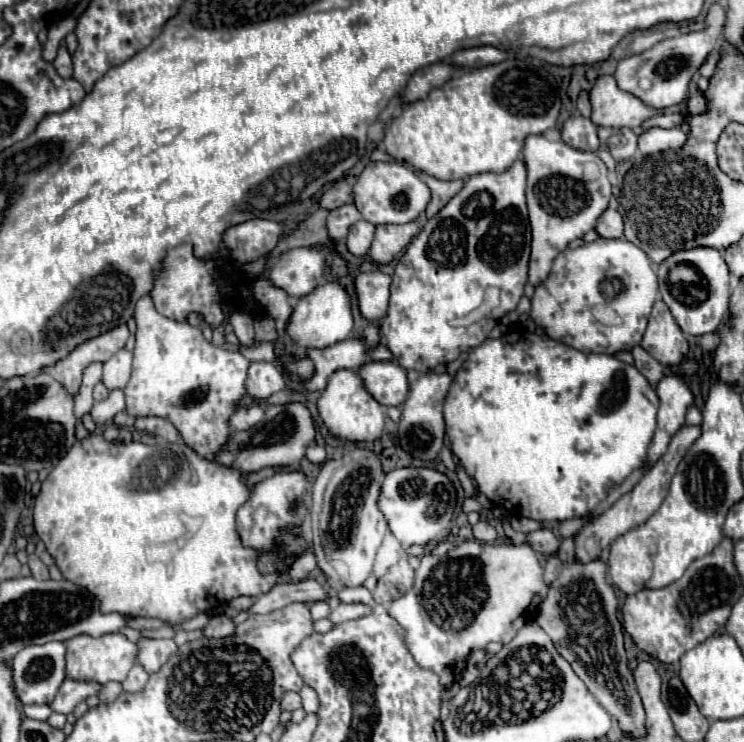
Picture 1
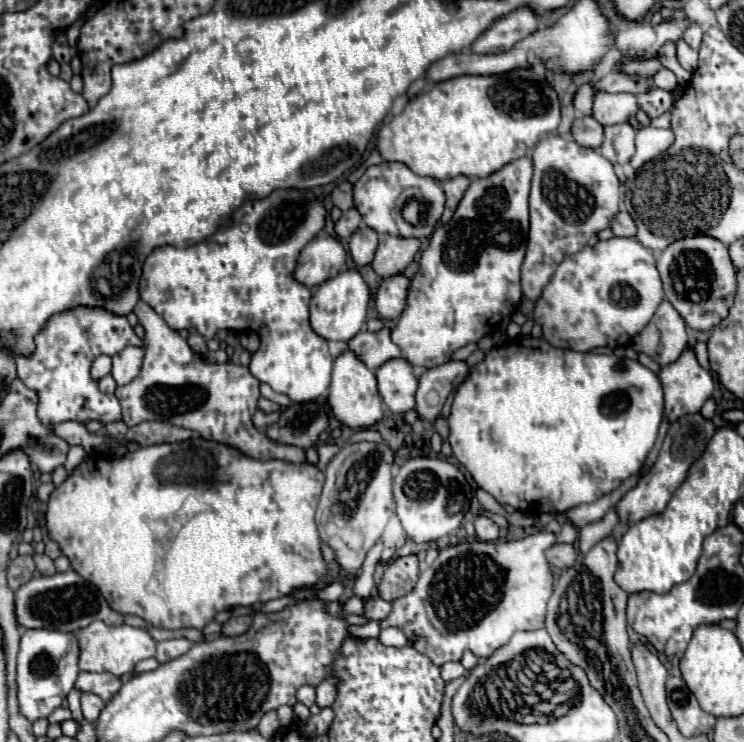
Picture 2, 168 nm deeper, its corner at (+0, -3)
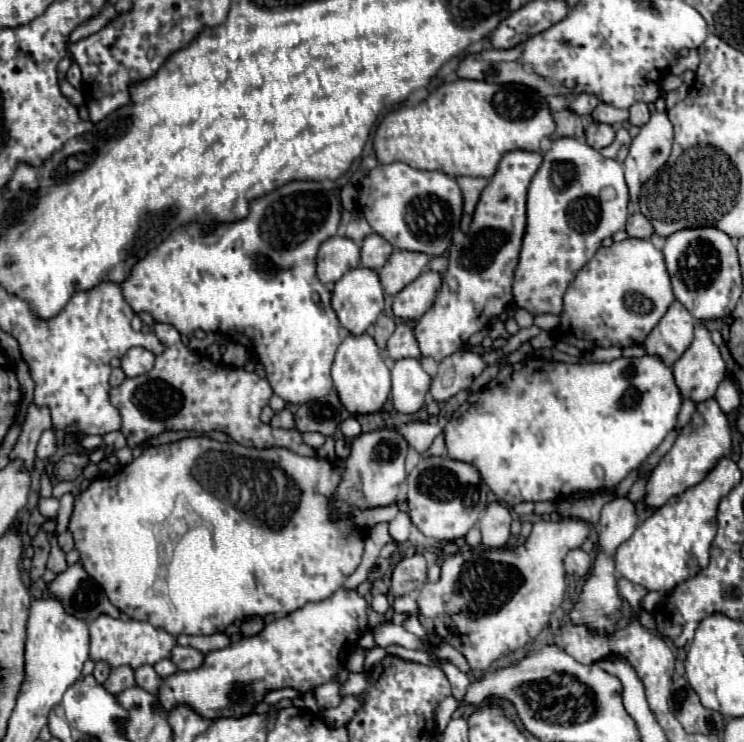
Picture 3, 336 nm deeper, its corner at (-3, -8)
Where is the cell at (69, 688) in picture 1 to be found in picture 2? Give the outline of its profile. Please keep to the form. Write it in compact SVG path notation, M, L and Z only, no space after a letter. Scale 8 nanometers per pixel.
M79 672L79 678L75 682L75 690L79 692L91 692L103 698L105 702L121 688L121 680L109 672L103 674L91 674L91 672Z

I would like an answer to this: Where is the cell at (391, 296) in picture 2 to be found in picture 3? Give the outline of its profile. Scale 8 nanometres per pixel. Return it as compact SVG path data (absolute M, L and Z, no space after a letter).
M424 271L416 281L412 281L406 289L394 295L392 311L396 317L404 321L418 321L434 303L438 289L442 285L442 273Z

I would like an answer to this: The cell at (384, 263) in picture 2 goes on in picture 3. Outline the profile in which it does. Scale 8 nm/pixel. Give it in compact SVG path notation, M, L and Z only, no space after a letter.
M394 251L388 263L380 269L380 281L388 295L400 293L406 285L410 285L420 273L426 271L430 257L424 253L412 251Z

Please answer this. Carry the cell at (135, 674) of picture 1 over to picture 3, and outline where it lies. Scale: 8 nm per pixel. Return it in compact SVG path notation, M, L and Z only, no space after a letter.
M162 659L162 661L158 661L158 663L154 665L154 669L156 669L162 677L170 677L170 675L178 673L178 667L176 667L170 659Z

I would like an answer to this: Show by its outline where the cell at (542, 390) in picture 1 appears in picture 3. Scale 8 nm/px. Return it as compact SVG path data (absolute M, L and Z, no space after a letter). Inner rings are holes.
M644 355L644 357L620 357L614 359L610 363L554 363L554 361L544 361L544 359L536 359L530 357L526 361L520 361L516 365L508 365L500 371L500 375L494 381L496 385L490 389L484 389L478 395L472 395L464 405L460 405L452 417L448 419L448 423L444 425L444 443L448 449L448 457L456 459L456 461L464 461L474 465L480 475L482 481L496 493L496 497L508 505L518 505L522 501L552 501L552 499L566 499L576 491L596 491L600 487L612 487L618 485L632 469L640 467L646 457L656 451L656 447L664 441L664 437L668 435L668 431L672 431L676 427L678 421L678 413L682 407L682 393L674 381L672 369L654 355ZM596 469L602 469L604 475L596 477Z

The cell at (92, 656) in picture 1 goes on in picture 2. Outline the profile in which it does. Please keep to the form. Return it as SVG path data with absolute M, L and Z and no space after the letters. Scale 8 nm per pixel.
M91 622L87 628L77 632L77 640L79 640L79 668L85 672L111 672L115 676L123 676L127 672L131 672L131 668L145 660L155 656L155 642L149 636L147 630L141 628L133 628L133 626L107 626L103 622Z

